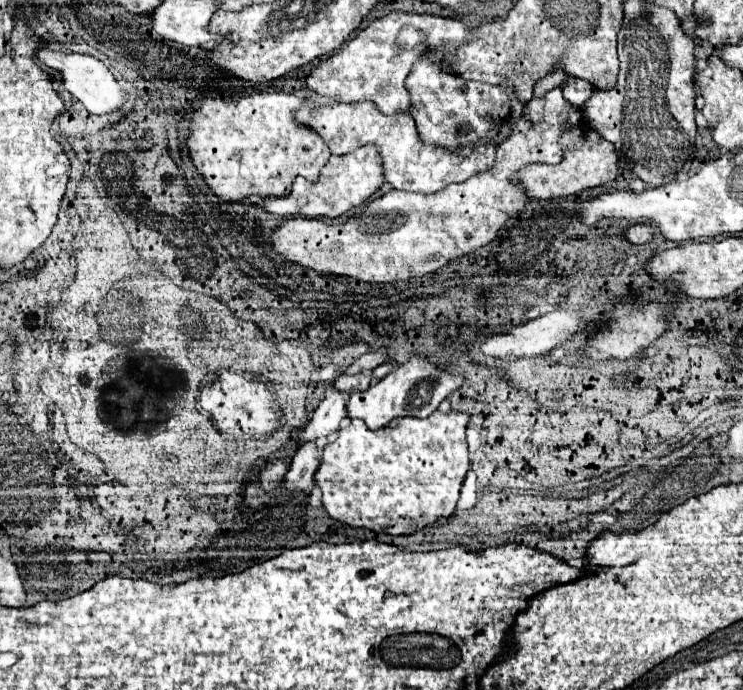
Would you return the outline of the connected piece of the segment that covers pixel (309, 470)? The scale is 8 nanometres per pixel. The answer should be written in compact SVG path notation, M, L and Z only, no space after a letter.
M308 443L300 447L294 455L294 463L286 475L286 489L288 491L298 491L304 495L312 493L312 481L314 473L318 469L318 459L316 459L316 443Z

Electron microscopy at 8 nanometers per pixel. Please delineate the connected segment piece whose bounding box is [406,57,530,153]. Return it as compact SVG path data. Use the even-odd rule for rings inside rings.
M420 57L420 61L406 77L406 89L410 91L410 101L414 101L414 109L410 115L416 121L418 133L422 141L440 145L440 147L454 147L458 145L460 153L470 153L472 143L482 141L502 141L514 129L528 131L530 125L524 119L524 105L514 99L514 87L510 81L502 81L498 87L466 81L462 77L450 77L450 73L442 73L438 65ZM464 125L472 125L470 135L460 135L458 129Z

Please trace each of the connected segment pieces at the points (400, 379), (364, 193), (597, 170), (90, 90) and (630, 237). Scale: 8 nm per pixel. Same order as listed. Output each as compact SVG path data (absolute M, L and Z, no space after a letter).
M414 355L408 363L396 367L384 379L370 385L364 393L354 393L346 403L346 411L350 419L362 419L370 429L382 429L396 417L410 415L416 419L424 419L432 415L450 393L460 389L460 385L462 377L450 375L448 371L438 369Z
M362 145L350 155L332 155L328 163L322 167L320 177L316 183L310 183L302 177L294 181L292 193L288 197L272 197L272 199L258 199L248 197L242 203L260 205L264 211L280 215L280 217L310 217L310 219L338 219L344 217L352 207L362 205L368 197L372 197L384 183L382 161L376 145Z
M576 127L564 135L564 161L560 165L528 165L514 175L514 181L518 181L534 199L556 199L604 185L608 181L614 181L616 175L618 155L614 151L614 145L602 139L594 129Z
M48 47L38 49L36 57L40 59L40 63L44 63L50 69L56 69L64 81L64 87L88 109L88 113L94 115L102 115L102 113L110 113L120 109L126 101L128 95L124 93L122 85L114 79L114 75L106 69L106 65L98 59L94 59L92 55L82 55L82 53L70 53L70 51L54 51Z
M632 225L628 229L624 229L624 239L632 245L642 245L642 243L648 243L654 239L654 227L652 225Z

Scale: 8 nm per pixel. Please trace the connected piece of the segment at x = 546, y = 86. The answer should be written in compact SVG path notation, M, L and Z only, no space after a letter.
M556 67L554 71L549 73L544 79L540 79L540 81L534 85L534 95L536 95L536 97L542 97L544 93L548 93L548 91L563 85L568 78L569 75L562 70L562 67Z

